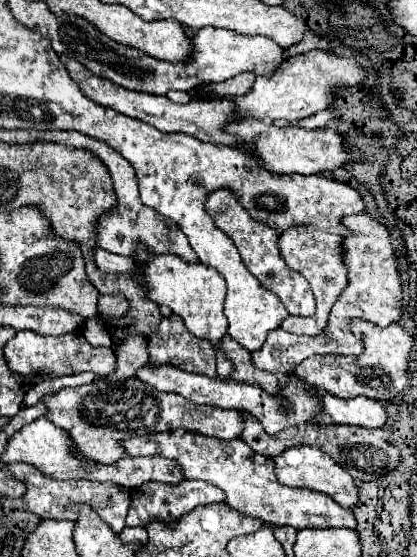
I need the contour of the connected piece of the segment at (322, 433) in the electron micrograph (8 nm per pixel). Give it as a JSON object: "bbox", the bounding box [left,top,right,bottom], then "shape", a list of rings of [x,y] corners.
{"bbox":[242,415,400,481],"shape":[[[246,415],[246,431],[242,433],[242,441],[246,441],[256,453],[266,455],[266,457],[278,457],[286,449],[294,445],[308,445],[324,451],[330,455],[336,463],[342,463],[346,471],[358,481],[370,481],[370,479],[382,479],[382,475],[388,475],[396,465],[400,463],[400,453],[398,449],[384,439],[384,431],[370,431],[362,427],[350,427],[350,425],[302,425],[302,427],[288,427],[282,431],[282,435],[270,439],[266,431],[262,431],[258,419],[252,415]]]}

